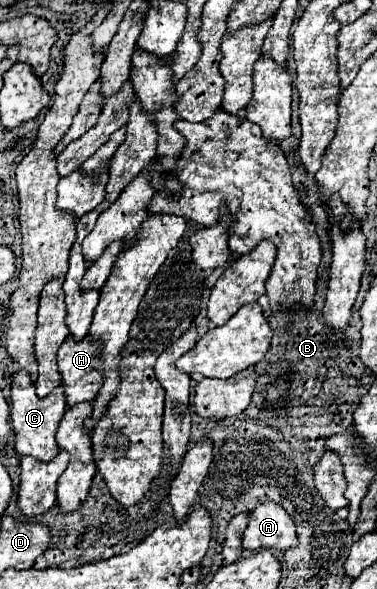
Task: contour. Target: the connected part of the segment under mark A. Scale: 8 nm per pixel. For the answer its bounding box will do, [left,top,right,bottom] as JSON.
[242,502,298,550]

